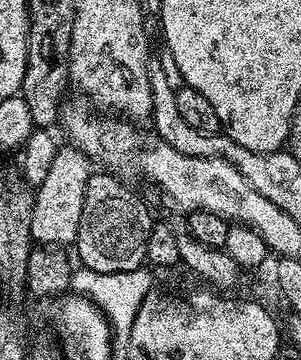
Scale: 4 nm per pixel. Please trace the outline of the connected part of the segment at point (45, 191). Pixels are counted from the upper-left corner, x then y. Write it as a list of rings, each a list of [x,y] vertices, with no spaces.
[[[58,145],[55,160],[51,160],[50,171],[43,179],[43,184],[35,188],[31,214],[31,236],[34,243],[45,248],[69,248],[76,243],[90,173],[91,159],[78,146]]]

